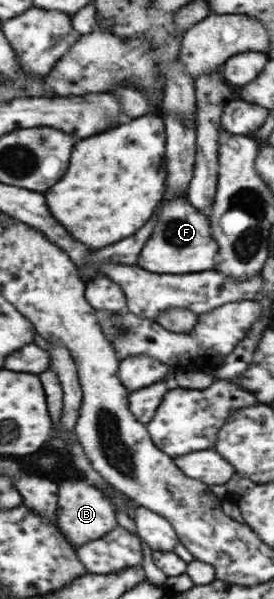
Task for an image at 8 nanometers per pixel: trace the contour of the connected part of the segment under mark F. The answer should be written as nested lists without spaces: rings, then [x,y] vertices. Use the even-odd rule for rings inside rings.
[[[185,196],[173,198],[169,202],[163,202],[159,222],[155,224],[151,238],[143,246],[137,264],[149,272],[155,273],[157,270],[157,274],[187,274],[213,270],[219,258],[217,244],[211,231],[210,219],[197,211]]]

